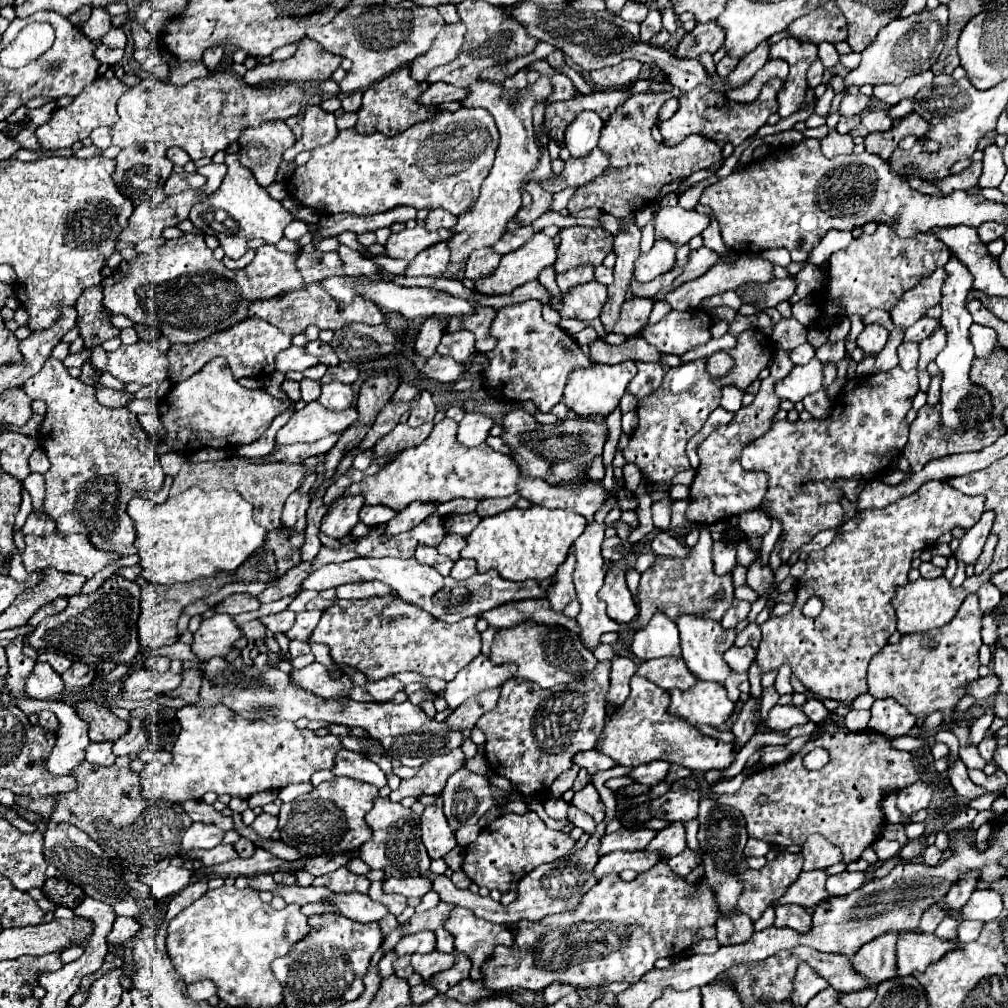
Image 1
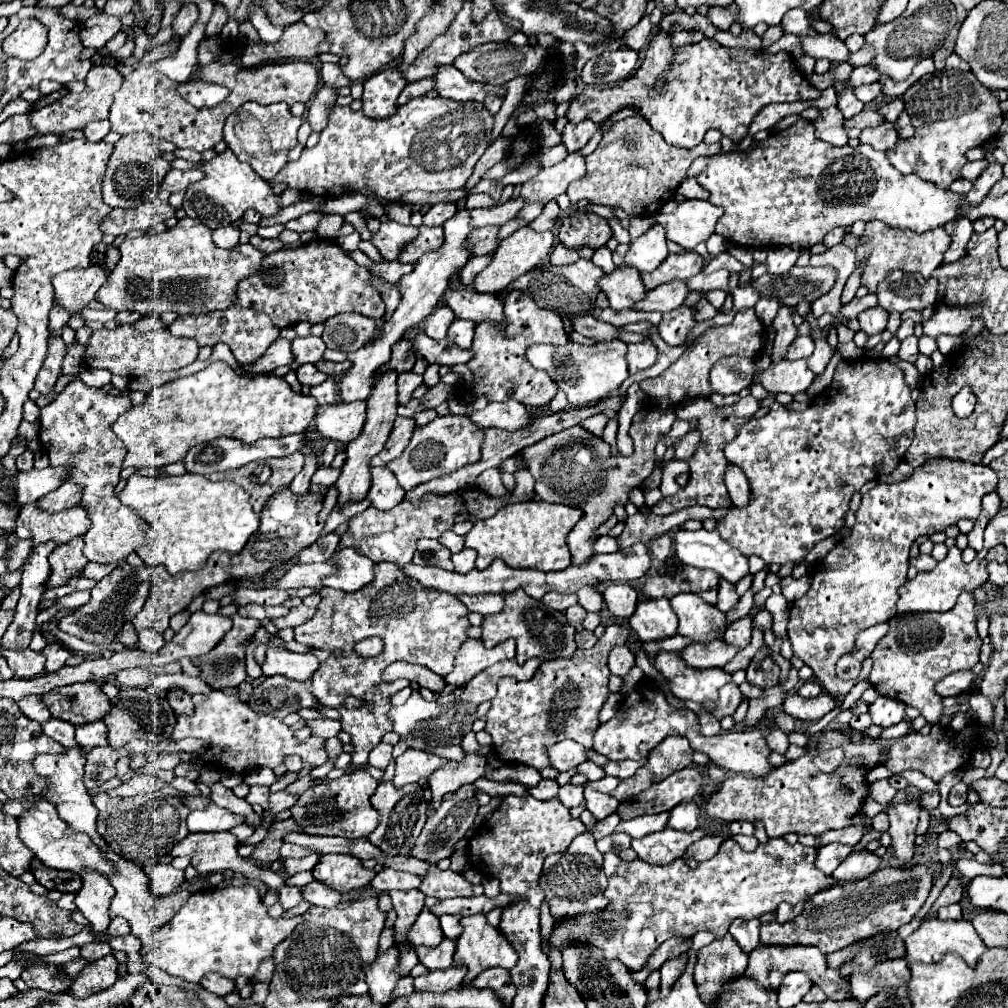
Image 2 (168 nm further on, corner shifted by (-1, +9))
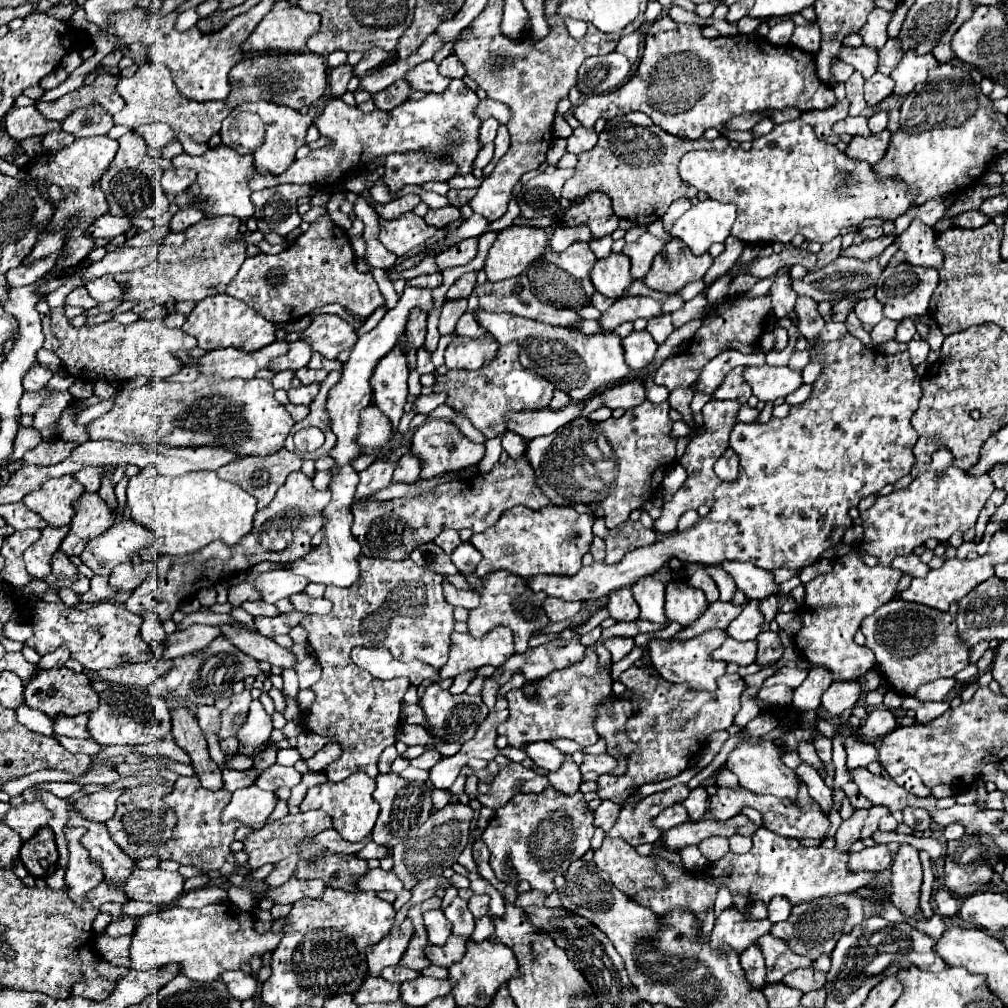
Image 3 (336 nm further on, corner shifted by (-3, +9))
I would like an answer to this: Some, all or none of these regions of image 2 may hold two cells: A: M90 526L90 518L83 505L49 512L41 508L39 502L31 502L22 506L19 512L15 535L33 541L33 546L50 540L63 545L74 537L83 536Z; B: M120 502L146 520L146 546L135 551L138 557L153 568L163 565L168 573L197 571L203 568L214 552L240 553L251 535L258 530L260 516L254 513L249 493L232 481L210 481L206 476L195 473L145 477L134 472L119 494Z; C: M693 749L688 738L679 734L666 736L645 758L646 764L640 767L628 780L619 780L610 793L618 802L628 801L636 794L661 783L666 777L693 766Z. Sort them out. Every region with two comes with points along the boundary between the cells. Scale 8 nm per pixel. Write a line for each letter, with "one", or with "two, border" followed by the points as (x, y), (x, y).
A: one
B: one
C: one

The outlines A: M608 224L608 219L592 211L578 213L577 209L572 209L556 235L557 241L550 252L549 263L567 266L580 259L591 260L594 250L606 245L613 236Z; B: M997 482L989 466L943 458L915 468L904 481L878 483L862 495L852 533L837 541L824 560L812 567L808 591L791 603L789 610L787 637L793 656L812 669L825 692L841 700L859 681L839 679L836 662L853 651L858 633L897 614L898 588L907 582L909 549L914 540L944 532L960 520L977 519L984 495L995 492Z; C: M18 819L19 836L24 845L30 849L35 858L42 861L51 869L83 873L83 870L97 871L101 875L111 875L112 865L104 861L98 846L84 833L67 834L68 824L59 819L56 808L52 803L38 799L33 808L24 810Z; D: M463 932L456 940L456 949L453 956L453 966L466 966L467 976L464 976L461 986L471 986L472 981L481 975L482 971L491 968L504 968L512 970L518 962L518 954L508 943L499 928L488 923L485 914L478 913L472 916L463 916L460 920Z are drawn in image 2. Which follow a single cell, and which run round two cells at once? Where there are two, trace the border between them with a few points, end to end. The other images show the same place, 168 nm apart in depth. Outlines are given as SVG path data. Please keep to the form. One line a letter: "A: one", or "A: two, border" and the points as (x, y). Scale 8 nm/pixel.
A: two, border (557, 241), (561, 241), (569, 247), (590, 247), (593, 250)
B: one
C: one
D: one

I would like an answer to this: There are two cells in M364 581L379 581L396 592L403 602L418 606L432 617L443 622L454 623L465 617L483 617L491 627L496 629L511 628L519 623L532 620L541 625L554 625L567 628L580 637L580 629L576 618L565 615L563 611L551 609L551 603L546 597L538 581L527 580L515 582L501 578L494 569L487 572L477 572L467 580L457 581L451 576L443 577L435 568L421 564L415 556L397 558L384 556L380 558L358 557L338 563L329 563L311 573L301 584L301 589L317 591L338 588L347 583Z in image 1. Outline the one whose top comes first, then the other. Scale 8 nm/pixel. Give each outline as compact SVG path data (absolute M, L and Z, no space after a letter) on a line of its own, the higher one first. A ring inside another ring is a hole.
M384 556L380 558L358 557L338 563L329 563L311 573L301 584L301 589L317 591L338 588L347 583L379 581L396 592L403 602L418 606L432 617L443 622L454 623L465 617L480 616L486 610L494 609L508 602L528 600L528 598L545 598L544 591L538 581L527 580L515 582L501 578L494 569L477 572L467 580L457 581L451 576L443 577L435 568L421 564L415 556L397 558Z
M528 598L528 600L508 602L480 614L491 627L496 629L511 628L519 623L532 620L541 625L554 625L567 628L580 637L576 618L565 615L563 611L551 609L551 603L545 598Z

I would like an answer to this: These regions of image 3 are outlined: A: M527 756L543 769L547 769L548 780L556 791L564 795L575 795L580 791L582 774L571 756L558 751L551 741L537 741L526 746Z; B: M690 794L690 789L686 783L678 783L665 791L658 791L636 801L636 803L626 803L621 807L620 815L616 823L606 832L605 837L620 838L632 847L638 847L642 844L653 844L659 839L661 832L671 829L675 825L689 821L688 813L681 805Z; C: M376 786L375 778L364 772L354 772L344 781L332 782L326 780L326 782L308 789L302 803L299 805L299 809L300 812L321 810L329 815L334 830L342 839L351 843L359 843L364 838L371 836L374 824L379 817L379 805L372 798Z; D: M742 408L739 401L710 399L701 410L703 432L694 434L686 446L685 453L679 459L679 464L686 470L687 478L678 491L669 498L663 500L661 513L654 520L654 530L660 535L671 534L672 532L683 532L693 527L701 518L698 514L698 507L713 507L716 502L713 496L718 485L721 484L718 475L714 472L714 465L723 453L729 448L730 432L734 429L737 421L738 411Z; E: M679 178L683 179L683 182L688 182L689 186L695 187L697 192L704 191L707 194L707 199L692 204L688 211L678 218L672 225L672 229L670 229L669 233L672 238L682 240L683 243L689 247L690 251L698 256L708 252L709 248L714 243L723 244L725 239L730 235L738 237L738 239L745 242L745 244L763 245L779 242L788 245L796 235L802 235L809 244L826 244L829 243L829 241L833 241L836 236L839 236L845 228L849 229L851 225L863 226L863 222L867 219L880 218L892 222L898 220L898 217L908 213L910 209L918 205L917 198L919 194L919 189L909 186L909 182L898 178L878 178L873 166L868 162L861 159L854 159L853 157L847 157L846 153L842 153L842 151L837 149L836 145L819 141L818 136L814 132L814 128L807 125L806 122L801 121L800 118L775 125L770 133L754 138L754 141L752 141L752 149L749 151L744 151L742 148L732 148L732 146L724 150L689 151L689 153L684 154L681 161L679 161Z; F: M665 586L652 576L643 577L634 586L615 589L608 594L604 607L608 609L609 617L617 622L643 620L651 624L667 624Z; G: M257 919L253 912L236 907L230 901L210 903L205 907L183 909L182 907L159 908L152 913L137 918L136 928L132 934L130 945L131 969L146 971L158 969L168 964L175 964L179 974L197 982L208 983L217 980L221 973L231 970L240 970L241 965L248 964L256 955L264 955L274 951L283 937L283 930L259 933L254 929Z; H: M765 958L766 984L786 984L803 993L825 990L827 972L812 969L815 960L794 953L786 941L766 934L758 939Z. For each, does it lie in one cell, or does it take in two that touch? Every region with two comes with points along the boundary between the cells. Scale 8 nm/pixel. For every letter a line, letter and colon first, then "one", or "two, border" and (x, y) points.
A: two, border (567, 755), (567, 759), (559, 768), (549, 772)
B: two, border (680, 804), (676, 803), (667, 806), (650, 821), (653, 827), (657, 827), (661, 831)
C: one
D: two, border (696, 509), (689, 508), (680, 516), (675, 527), (677, 531)
E: two, border (707, 198), (730, 202), (736, 209), (736, 217), (729, 231), (730, 234)
F: two, border (631, 586), (630, 590), (639, 608), (639, 619)
G: one
H: two, border (811, 968), (798, 968), (789, 972), (782, 979), (783, 983)

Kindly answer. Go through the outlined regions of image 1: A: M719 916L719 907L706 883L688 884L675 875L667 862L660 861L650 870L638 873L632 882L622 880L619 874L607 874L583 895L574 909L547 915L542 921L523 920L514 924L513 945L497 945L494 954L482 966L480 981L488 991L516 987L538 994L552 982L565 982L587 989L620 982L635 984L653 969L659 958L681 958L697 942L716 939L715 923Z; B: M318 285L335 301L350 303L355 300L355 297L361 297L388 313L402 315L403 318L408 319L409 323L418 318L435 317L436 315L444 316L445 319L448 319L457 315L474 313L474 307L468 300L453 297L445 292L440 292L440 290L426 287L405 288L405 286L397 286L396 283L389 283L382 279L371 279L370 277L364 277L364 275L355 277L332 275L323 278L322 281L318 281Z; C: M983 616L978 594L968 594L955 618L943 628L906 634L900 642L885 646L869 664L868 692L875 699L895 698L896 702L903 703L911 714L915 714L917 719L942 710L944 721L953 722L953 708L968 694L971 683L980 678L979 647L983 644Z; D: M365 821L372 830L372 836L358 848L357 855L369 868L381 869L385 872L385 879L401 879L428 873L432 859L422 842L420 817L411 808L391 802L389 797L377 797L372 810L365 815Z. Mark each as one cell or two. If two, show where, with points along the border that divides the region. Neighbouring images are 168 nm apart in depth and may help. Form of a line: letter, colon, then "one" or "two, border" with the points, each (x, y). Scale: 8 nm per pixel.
A: one
B: one
C: one
D: one

